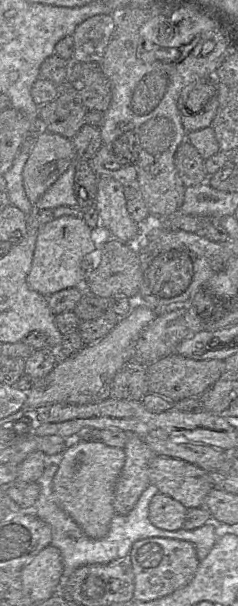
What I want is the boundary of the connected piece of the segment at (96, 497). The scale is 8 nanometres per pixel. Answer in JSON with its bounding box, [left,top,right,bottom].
[53,440,125,540]

